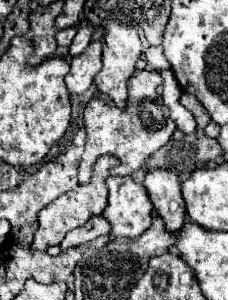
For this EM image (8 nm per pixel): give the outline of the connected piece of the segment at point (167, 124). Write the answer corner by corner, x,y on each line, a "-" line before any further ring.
140,71
134,73
128,81
128,101
124,109
118,109
110,97
96,95
84,109
84,125
86,125
86,149
80,161
78,181
80,185
88,185
92,167
100,155
114,155
120,164
128,167
132,174
144,169
148,157
164,147
176,125
166,117
166,105
162,105
162,97
156,93
158,85
162,85
160,75
156,71

